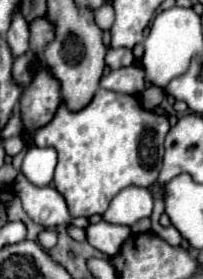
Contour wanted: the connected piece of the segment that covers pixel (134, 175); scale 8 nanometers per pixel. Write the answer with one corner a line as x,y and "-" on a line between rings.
100,88
96,92
94,100
80,112
70,112
66,108
66,104
60,104
54,120
48,126
36,130
34,144
36,146
54,146
58,150
54,188
64,196
72,218
78,218
78,216
90,218
94,214
104,214
110,200
122,188
126,188
126,186
150,188
158,180
158,172
160,172
162,156
164,156
164,138
166,138
168,130
170,130
168,118
144,110
136,96
118,94
118,92

